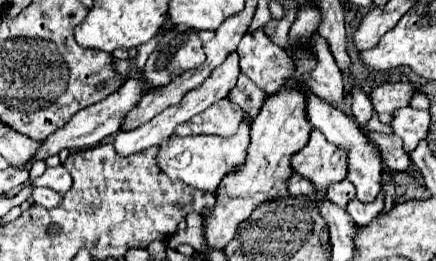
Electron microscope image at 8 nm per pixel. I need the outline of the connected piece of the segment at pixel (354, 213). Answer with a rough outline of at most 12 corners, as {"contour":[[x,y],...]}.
{"contour":[[384,191],[372,204],[352,200],[346,212],[358,226],[366,226],[382,210]]}

